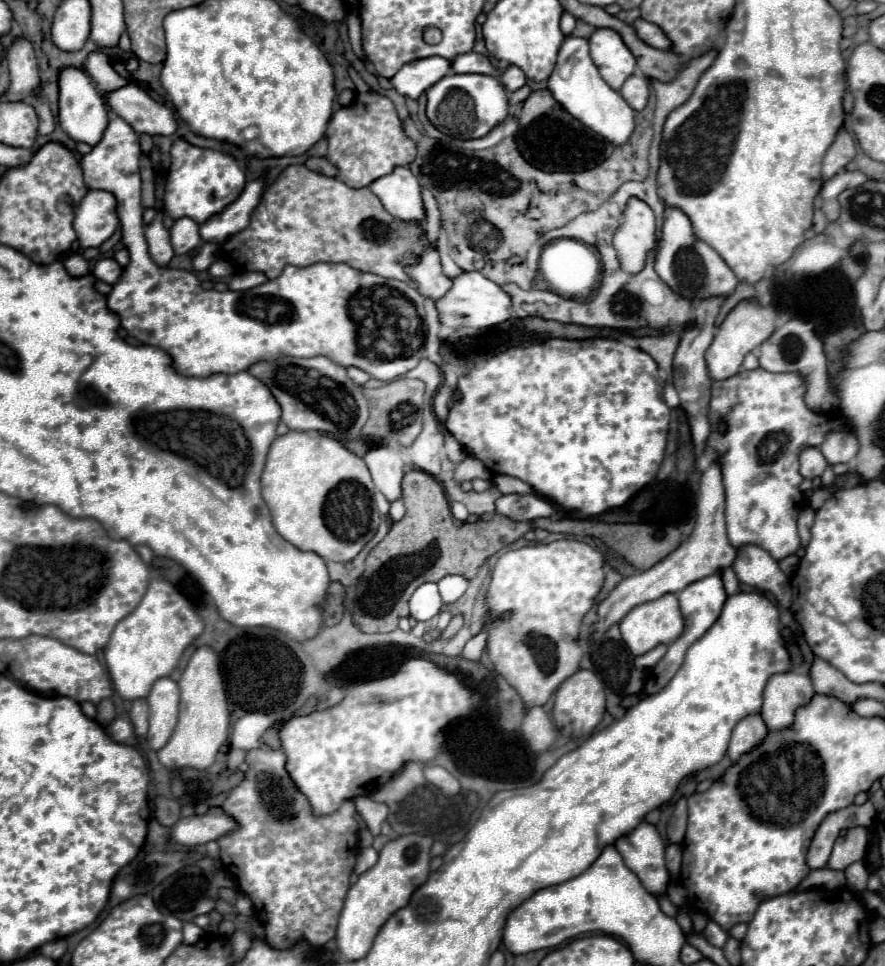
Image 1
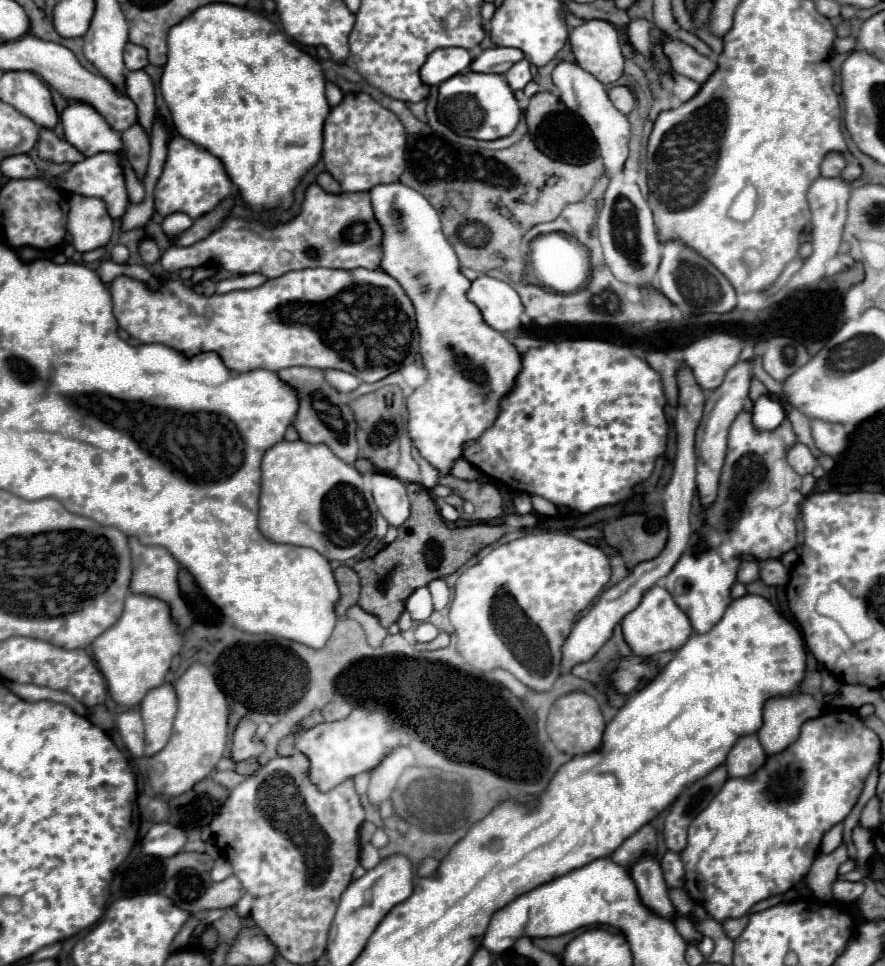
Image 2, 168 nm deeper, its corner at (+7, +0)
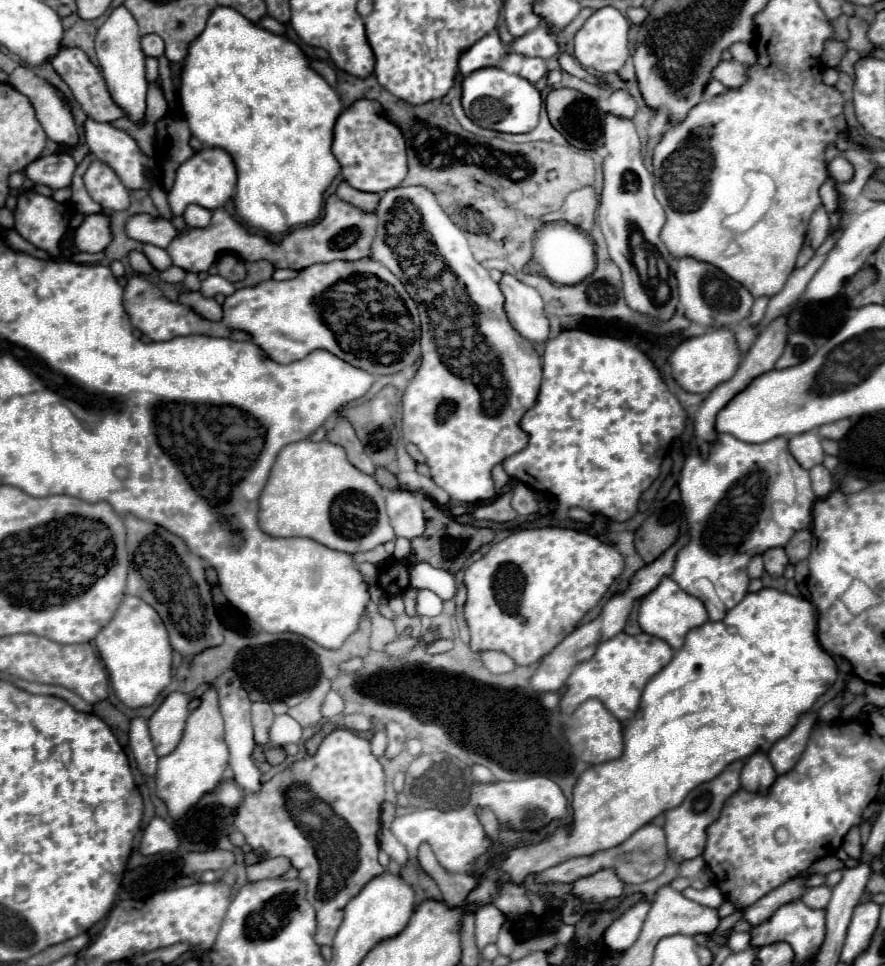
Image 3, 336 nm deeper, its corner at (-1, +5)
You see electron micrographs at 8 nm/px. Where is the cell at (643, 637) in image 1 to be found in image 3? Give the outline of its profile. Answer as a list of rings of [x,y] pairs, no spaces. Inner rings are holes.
[[[664,576],[660,580],[660,584],[642,598],[642,604],[638,610],[638,622],[642,626],[642,632],[658,636],[658,638],[666,640],[674,650],[680,650],[688,630],[708,622],[708,612],[700,598],[684,592],[680,586],[676,586],[676,582],[670,576]]]

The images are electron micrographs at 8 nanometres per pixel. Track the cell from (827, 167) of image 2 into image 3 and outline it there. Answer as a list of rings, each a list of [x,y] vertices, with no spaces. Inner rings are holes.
[[[838,156],[838,158],[834,158],[834,160],[828,164],[828,174],[830,174],[830,178],[834,178],[836,182],[848,182],[848,180],[852,180],[852,176],[854,176],[854,168],[852,168],[852,164],[850,164],[846,158]]]

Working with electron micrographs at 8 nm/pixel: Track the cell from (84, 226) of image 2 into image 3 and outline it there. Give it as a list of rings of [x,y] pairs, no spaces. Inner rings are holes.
[[[90,214],[84,218],[82,226],[76,230],[74,244],[80,252],[96,254],[102,252],[112,240],[110,232],[110,216],[106,214]]]

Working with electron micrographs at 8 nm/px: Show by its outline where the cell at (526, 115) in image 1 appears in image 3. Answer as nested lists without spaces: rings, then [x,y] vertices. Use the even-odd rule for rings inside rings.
[[[556,88],[548,94],[546,98],[546,110],[548,110],[548,116],[550,116],[550,122],[554,126],[562,124],[562,116],[566,112],[568,106],[572,106],[578,98],[578,92],[576,90],[570,90],[570,88]]]

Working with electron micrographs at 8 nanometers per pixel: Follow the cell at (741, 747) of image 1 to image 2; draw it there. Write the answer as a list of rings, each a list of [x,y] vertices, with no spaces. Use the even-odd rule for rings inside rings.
[[[742,735],[726,757],[726,767],[730,777],[748,777],[752,775],[766,759],[766,753],[758,741],[758,737]]]

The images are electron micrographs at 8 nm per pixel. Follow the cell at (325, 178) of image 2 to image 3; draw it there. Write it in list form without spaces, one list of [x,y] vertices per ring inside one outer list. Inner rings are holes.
[[[342,182],[342,184],[338,186],[336,196],[338,196],[340,200],[344,200],[344,202],[348,202],[348,204],[360,208],[360,210],[364,210],[364,212],[374,212],[376,206],[378,206],[378,202],[380,202],[380,194],[360,192],[360,190],[348,186],[346,182]]]

